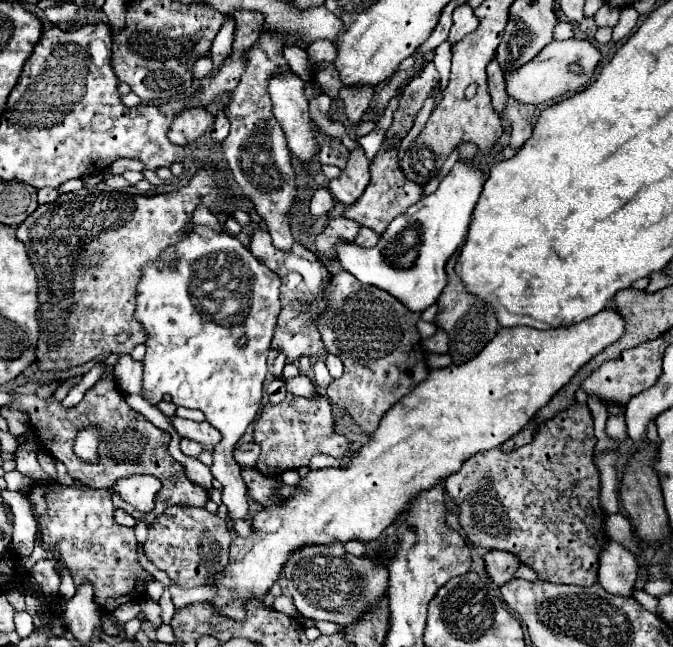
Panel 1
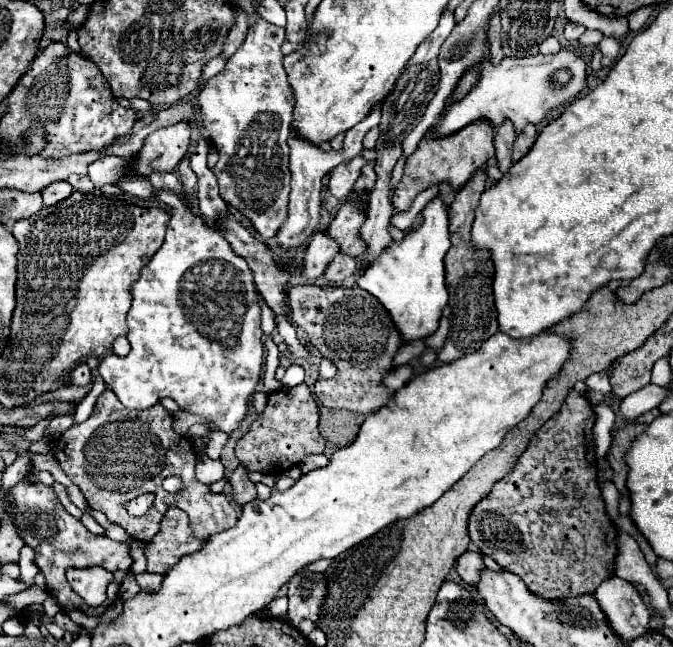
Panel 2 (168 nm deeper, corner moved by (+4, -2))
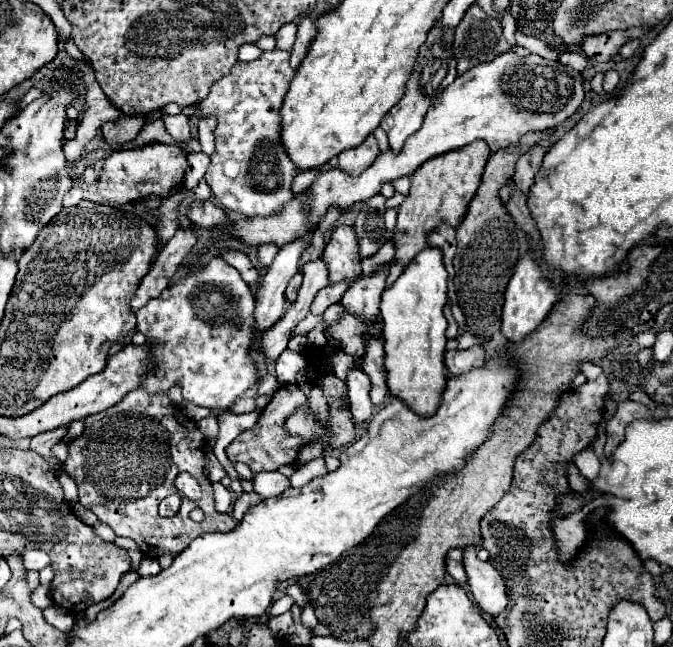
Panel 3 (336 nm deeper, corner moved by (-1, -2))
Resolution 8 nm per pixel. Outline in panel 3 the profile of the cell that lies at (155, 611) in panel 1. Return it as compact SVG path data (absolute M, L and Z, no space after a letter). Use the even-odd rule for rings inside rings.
M145 556L145 558L143 558L143 562L141 562L141 566L139 566L139 576L159 574L159 572L161 572L161 568L159 568L157 558L149 558L149 556Z

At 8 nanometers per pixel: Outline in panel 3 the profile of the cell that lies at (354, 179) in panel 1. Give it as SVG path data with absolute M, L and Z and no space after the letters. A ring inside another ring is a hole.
M369 134L363 144L339 154L339 168L351 176L359 176L365 168L369 168L375 162L379 154L381 152L379 152L377 140L373 134Z

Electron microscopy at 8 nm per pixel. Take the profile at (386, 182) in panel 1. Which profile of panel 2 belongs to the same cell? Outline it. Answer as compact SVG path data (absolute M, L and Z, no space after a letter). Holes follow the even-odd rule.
M350 198L338 210L332 224L328 226L328 234L334 236L340 244L340 252L350 256L362 256L366 252L366 242L360 236L360 228L366 222L366 210L358 208L356 202Z

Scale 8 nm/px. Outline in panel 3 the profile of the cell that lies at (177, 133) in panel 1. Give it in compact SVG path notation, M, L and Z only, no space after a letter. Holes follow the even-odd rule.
M145 144L143 148L115 150L103 162L103 168L97 178L97 190L107 202L117 206L145 200L149 196L167 198L177 186L183 186L185 170L187 170L187 158L177 146Z

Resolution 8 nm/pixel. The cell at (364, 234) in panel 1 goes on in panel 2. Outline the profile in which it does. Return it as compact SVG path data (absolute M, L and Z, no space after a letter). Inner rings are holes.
M336 254L334 260L330 262L330 266L326 268L326 280L330 284L340 284L342 280L346 280L348 276L352 276L356 270L356 258L348 256L348 254Z

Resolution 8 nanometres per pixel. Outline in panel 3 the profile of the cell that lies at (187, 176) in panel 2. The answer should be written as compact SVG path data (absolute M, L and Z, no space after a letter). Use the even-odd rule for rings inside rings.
M161 114L161 120L165 124L165 130L177 140L177 142L185 142L191 134L189 134L189 118L185 114L179 116L169 116L169 114Z

